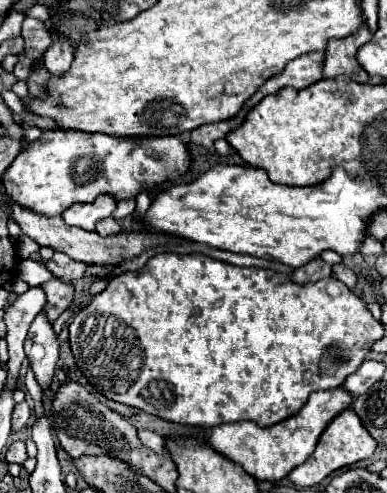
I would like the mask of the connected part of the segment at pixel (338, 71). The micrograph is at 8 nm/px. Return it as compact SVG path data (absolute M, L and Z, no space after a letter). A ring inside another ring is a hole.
M363 26L357 34L341 40L329 40L325 48L325 60L323 60L323 76L335 78L335 76L349 76L355 82L369 82L369 76L355 60L355 52L359 46L367 44L371 40L371 34L367 26Z

